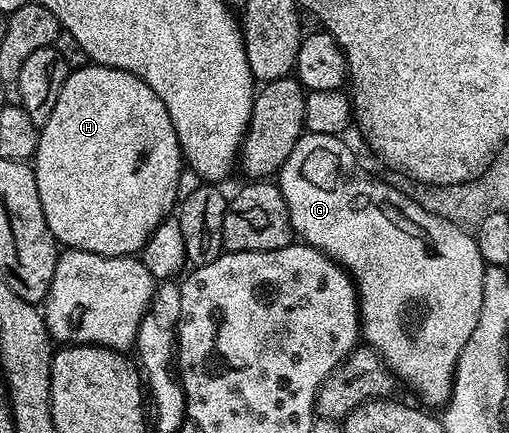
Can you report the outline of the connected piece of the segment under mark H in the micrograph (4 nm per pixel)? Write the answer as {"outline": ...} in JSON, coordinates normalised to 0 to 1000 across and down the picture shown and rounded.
{"outline":[[[185,145],[134,166],[104,266],[77,300],[65,388],[81,487],[110,559],[208,594],[255,594],[279,577],[312,517],[338,499],[356,455],[352,416],[363,402],[352,314],[324,238],[269,173]]]}

